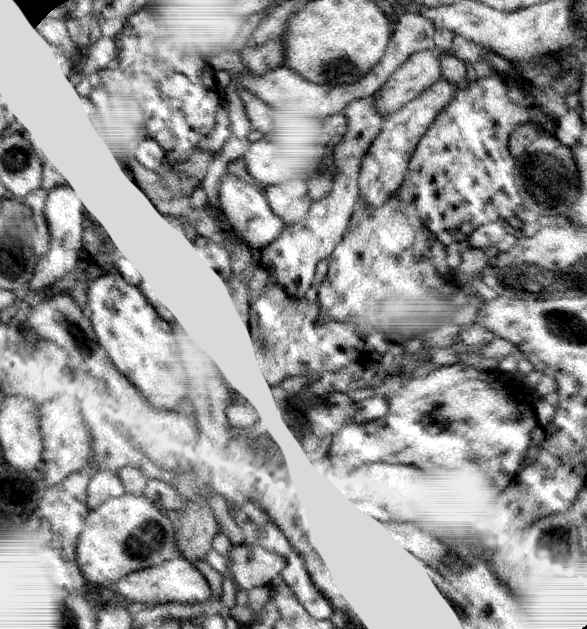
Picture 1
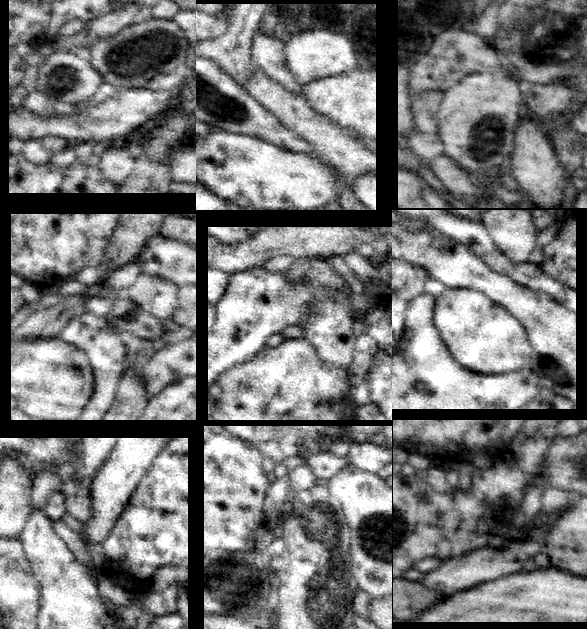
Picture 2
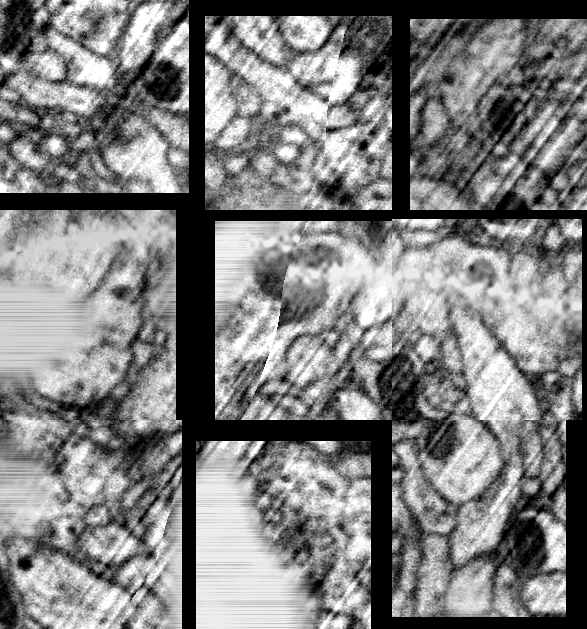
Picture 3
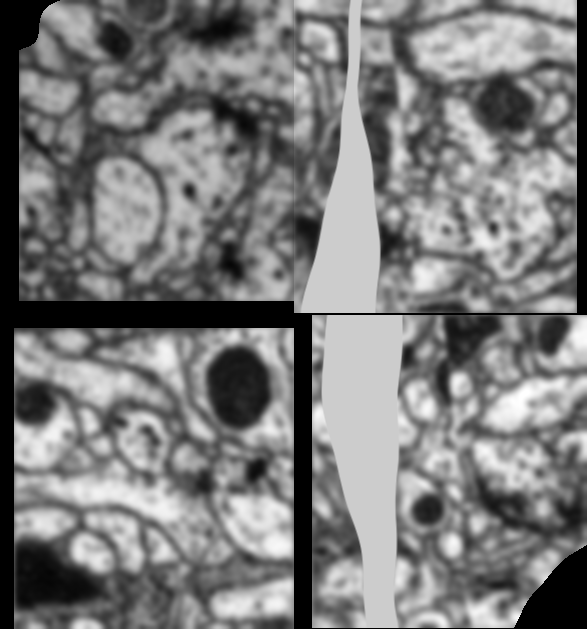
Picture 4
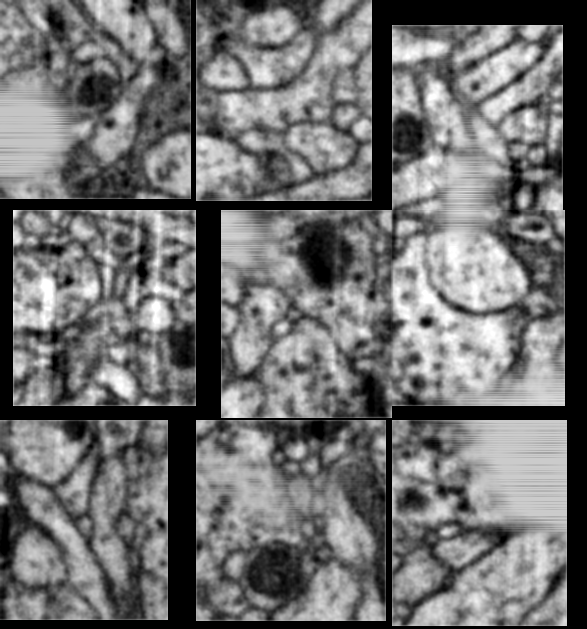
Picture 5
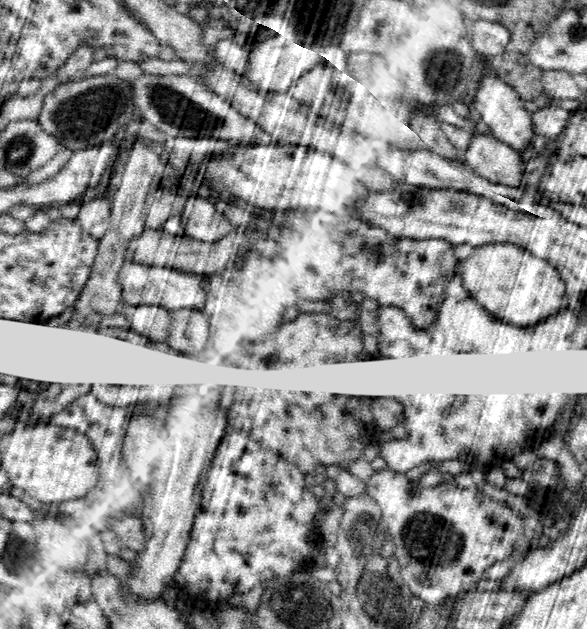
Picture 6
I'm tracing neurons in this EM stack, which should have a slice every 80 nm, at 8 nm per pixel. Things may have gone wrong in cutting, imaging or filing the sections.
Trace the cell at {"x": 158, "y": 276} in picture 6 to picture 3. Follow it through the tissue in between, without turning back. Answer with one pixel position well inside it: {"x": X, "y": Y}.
{"x": 379, "y": 299}

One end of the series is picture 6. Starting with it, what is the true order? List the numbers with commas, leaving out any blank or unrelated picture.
6, 2, 1, 5, 4, 3

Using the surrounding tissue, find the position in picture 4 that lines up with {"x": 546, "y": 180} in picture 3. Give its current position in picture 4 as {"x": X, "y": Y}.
{"x": 350, "y": 617}

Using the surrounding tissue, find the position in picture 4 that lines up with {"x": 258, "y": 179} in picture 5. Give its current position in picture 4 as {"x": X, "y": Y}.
{"x": 210, "y": 455}

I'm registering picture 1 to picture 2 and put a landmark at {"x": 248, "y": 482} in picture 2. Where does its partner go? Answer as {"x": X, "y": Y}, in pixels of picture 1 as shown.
{"x": 464, "y": 218}

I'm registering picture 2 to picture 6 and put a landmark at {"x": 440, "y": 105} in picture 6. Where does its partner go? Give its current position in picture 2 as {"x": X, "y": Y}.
{"x": 479, "y": 165}

